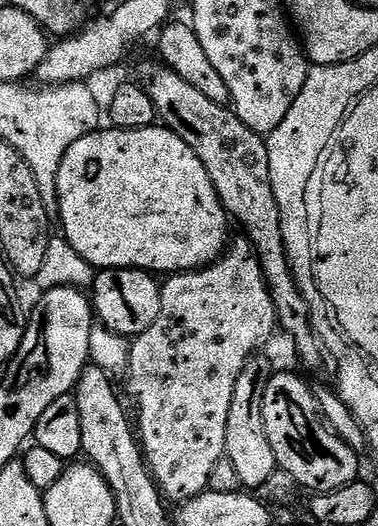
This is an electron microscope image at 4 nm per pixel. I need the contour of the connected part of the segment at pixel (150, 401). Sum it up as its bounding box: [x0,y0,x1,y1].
[127,236,279,504]

